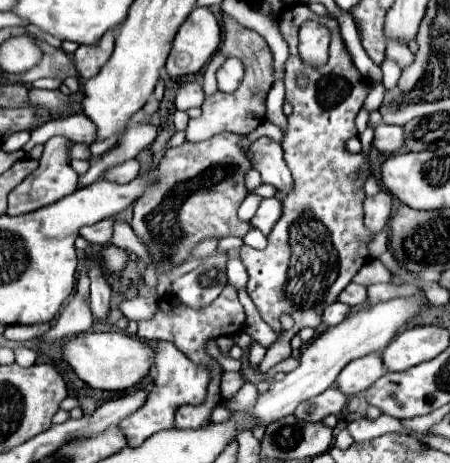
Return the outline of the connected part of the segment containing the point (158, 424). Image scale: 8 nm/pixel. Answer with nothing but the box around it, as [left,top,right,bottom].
[119,342,209,446]

